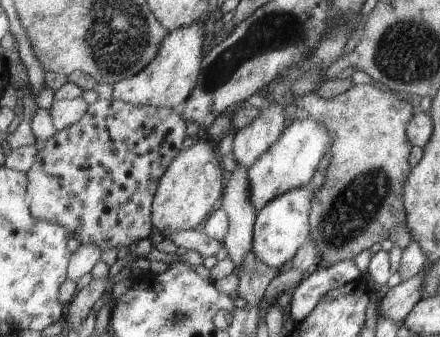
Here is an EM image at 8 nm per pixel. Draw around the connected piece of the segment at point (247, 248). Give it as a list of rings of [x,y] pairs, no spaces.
[[[236,165],[236,169],[227,174],[221,208],[227,211],[230,218],[229,234],[223,243],[228,257],[238,269],[245,256],[253,250],[254,226],[258,215],[257,208],[251,202],[251,179],[245,166]]]

